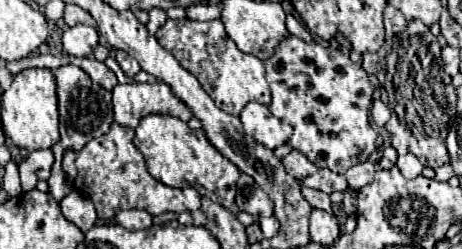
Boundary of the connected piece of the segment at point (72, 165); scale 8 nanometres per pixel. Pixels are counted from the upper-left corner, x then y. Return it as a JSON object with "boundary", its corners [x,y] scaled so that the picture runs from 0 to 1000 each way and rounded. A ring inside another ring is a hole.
{"boundary":[[[242,494],[238,526],[212,558],[186,574],[177,606],[147,606],[134,647],[134,679],[156,751],[199,799],[216,880],[247,880],[260,839],[312,839],[329,863],[359,847],[398,855],[433,839],[437,783],[420,751],[377,759],[338,727],[312,655],[307,614],[290,590],[290,518]]]}

